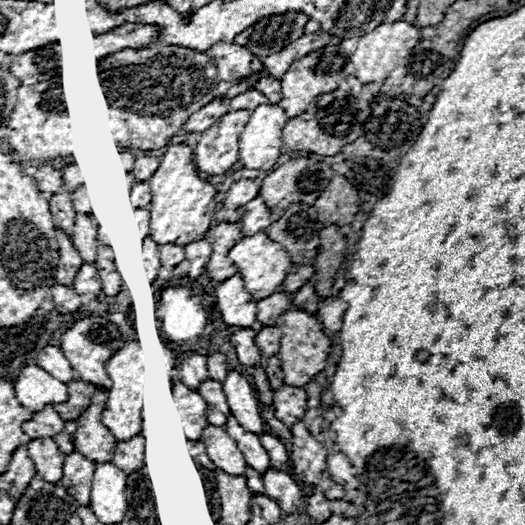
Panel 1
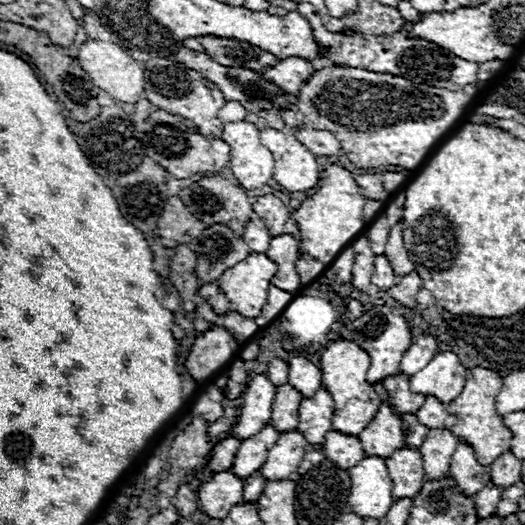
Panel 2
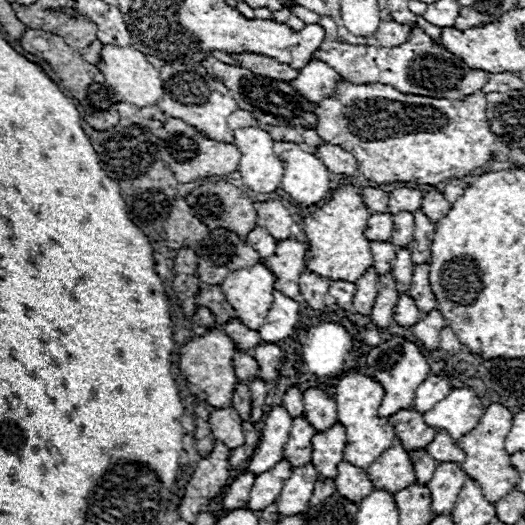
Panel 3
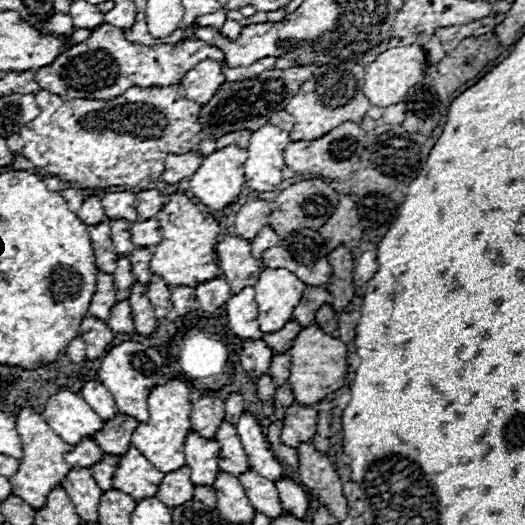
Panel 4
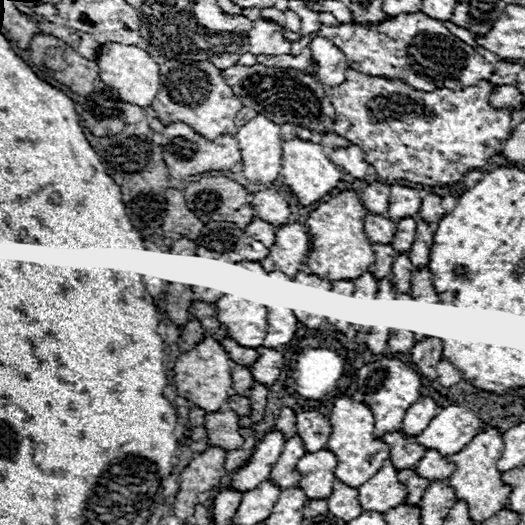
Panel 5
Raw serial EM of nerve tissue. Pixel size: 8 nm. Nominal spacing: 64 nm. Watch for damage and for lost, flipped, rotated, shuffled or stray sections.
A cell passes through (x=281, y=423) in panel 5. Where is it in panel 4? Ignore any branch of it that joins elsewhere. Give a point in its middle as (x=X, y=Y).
(x=234, y=405)

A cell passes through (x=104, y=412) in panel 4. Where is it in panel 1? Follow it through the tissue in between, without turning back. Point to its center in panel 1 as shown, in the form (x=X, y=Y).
(x=50, y=358)

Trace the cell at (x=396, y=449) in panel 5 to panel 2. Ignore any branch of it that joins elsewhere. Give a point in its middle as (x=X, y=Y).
(x=399, y=388)

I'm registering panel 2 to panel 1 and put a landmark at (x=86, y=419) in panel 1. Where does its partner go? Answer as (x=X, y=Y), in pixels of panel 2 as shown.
(x=396, y=407)

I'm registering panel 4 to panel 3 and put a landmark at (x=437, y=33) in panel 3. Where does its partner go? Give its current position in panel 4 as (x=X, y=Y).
(x=87, y=33)

